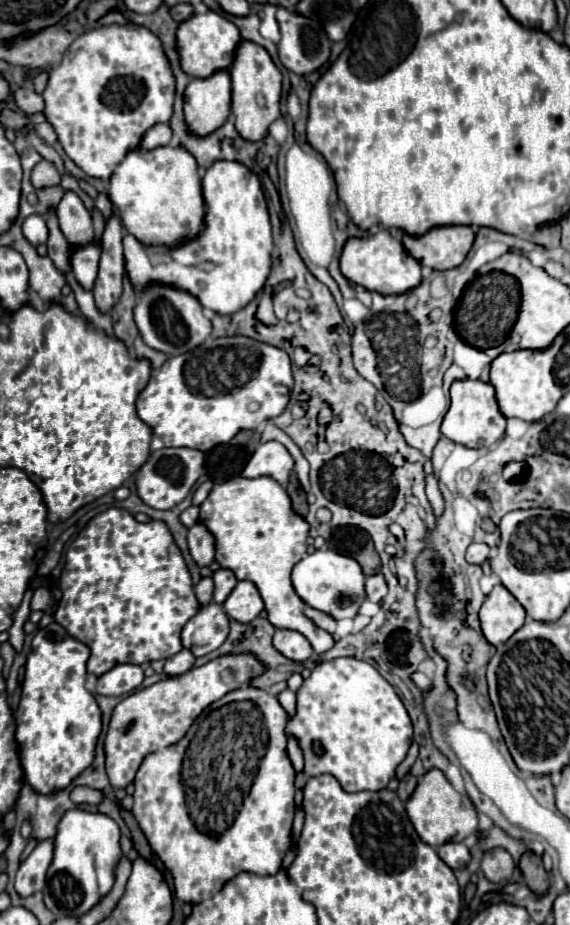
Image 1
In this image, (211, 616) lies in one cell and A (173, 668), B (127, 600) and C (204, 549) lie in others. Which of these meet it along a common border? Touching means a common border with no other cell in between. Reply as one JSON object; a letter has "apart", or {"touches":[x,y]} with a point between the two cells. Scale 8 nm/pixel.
{"A":{"touches":[190,652]},"B":{"touches":[184,625]},"C":"apart"}

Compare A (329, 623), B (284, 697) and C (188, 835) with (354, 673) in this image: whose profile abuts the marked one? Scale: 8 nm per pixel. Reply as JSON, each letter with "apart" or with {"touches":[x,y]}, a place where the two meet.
{"A":"apart","B":{"touches":[295,704]},"C":{"touches":[284,727]}}

